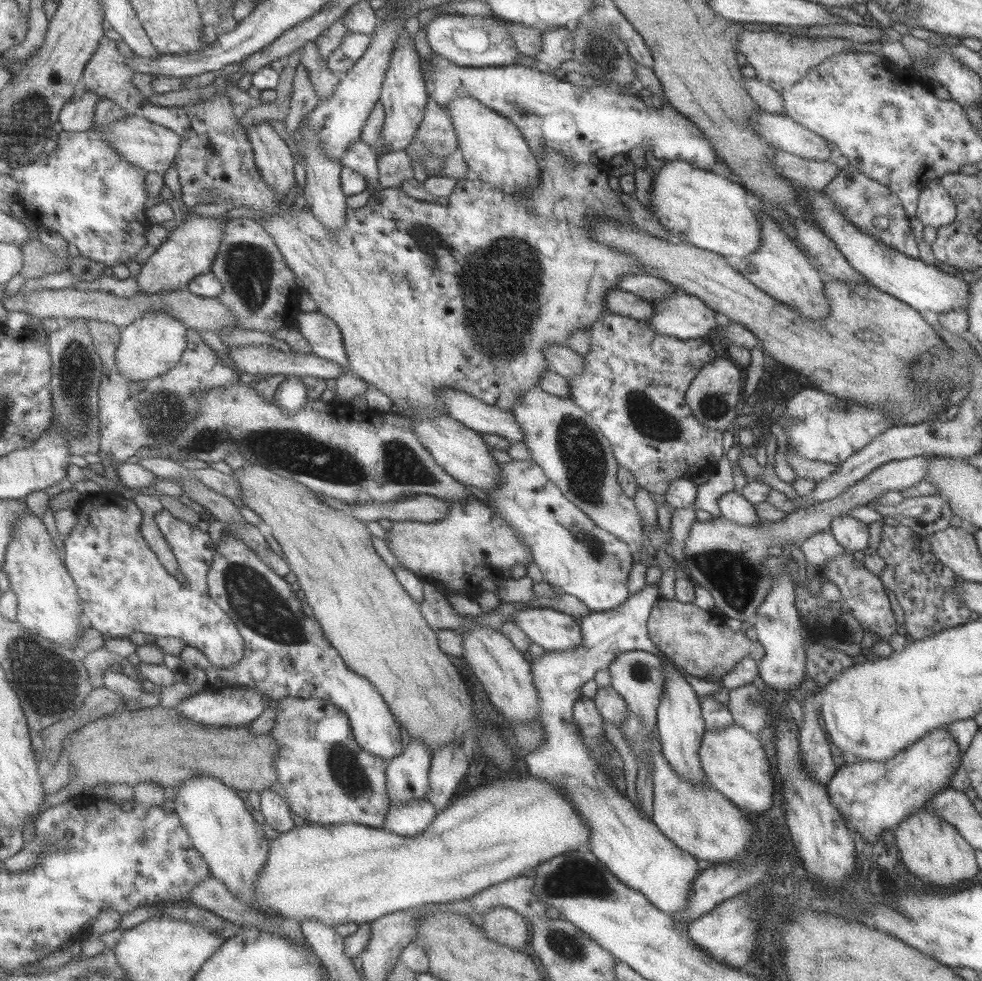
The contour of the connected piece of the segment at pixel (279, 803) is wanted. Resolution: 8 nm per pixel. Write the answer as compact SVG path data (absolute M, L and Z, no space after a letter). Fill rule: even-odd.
M271 790L264 791L260 796L260 810L268 825L279 834L296 829L295 822L293 822L294 815L284 796L271 792Z

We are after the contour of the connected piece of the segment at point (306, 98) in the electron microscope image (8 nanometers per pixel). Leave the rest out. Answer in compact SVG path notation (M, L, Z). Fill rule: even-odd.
M302 63L298 64L298 71L294 80L294 95L292 108L287 115L287 130L293 136L303 122L305 116L315 111L320 104L319 92L310 79L310 72Z

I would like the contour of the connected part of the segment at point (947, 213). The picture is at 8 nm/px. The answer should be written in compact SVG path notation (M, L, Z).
M931 179L918 194L915 218L923 226L932 226L938 229L940 226L947 226L953 222L955 214L956 208L953 199L949 197L939 181Z

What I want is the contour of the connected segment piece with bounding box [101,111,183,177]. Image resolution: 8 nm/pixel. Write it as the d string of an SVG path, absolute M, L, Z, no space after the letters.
M143 111L136 115L131 115L117 121L113 121L111 125L105 125L103 129L103 138L107 142L111 142L111 146L129 162L133 162L135 166L141 166L148 172L157 172L165 177L167 170L176 162L177 155L183 140L180 134L167 126L157 124L151 121L147 116L143 115Z

